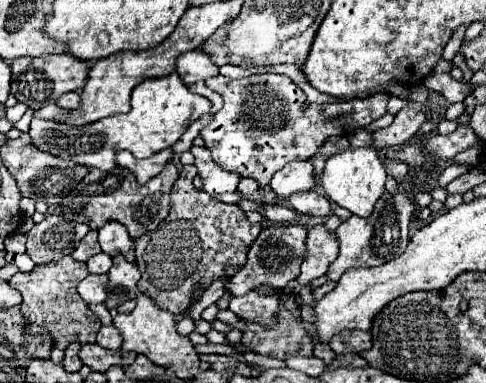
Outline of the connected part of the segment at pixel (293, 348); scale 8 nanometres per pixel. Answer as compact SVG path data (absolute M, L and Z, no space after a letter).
M280 308L278 312L278 324L274 328L256 326L248 322L246 330L242 332L242 342L252 352L266 354L280 360L292 354L312 356L312 348L314 348L310 334L284 308Z

